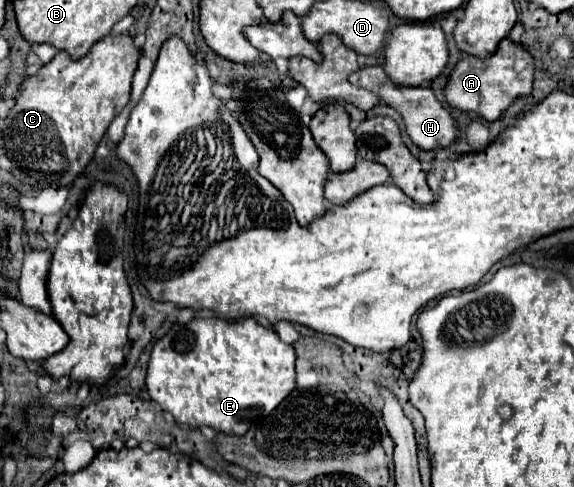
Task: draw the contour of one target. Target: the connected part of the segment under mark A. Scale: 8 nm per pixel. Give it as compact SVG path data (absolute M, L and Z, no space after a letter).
M504 38L496 52L480 60L476 56L462 58L454 70L448 76L448 82L444 86L444 98L446 102L462 112L476 112L480 118L492 122L498 120L500 114L518 98L532 92L532 76L534 72L534 60L532 56L516 42Z

